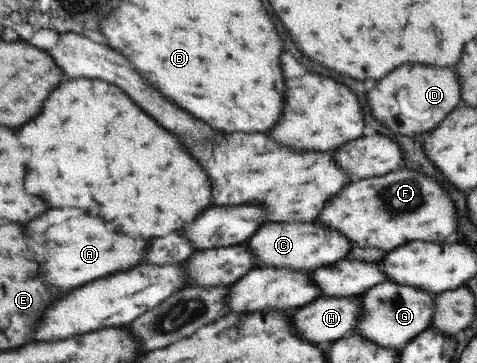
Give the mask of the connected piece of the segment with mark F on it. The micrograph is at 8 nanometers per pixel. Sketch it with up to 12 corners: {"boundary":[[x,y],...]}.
{"boundary":[[403,169],[347,183],[315,221],[353,247],[443,244],[447,185]]}

